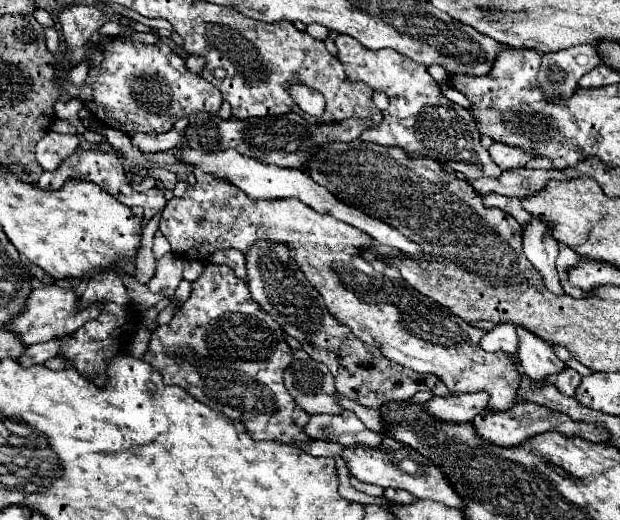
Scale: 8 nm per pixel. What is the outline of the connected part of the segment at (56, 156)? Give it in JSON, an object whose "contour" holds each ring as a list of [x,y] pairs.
{"contour":[[[48,132],[36,144],[36,160],[44,170],[56,170],[68,156],[76,152],[78,144],[80,144],[78,136]]]}

